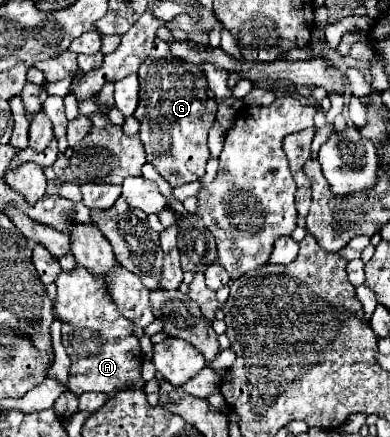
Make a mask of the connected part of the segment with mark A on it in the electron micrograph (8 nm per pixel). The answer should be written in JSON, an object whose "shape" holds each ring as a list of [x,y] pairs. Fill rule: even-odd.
{"shape":[[[76,267],[70,273],[62,271],[56,279],[56,285],[58,293],[54,313],[62,321],[62,345],[72,359],[68,389],[74,395],[82,395],[86,391],[102,391],[110,395],[116,389],[142,391],[144,379],[140,375],[140,337],[144,335],[144,329],[136,327],[132,321],[118,313],[116,305],[106,295],[104,281],[92,277],[84,267]]]}

